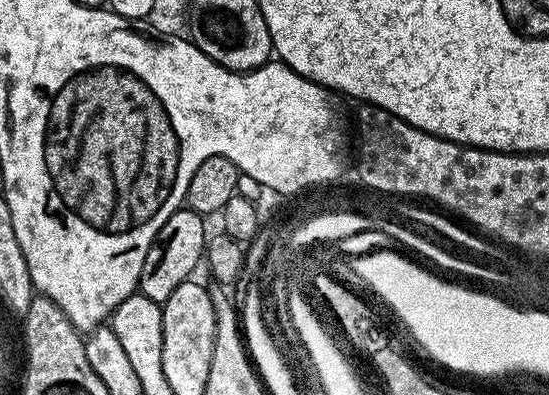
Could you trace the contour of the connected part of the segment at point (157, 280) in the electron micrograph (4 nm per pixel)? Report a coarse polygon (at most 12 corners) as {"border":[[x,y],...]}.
{"border":[[179,209],[144,257],[138,286],[164,304],[204,259],[207,220]]}

